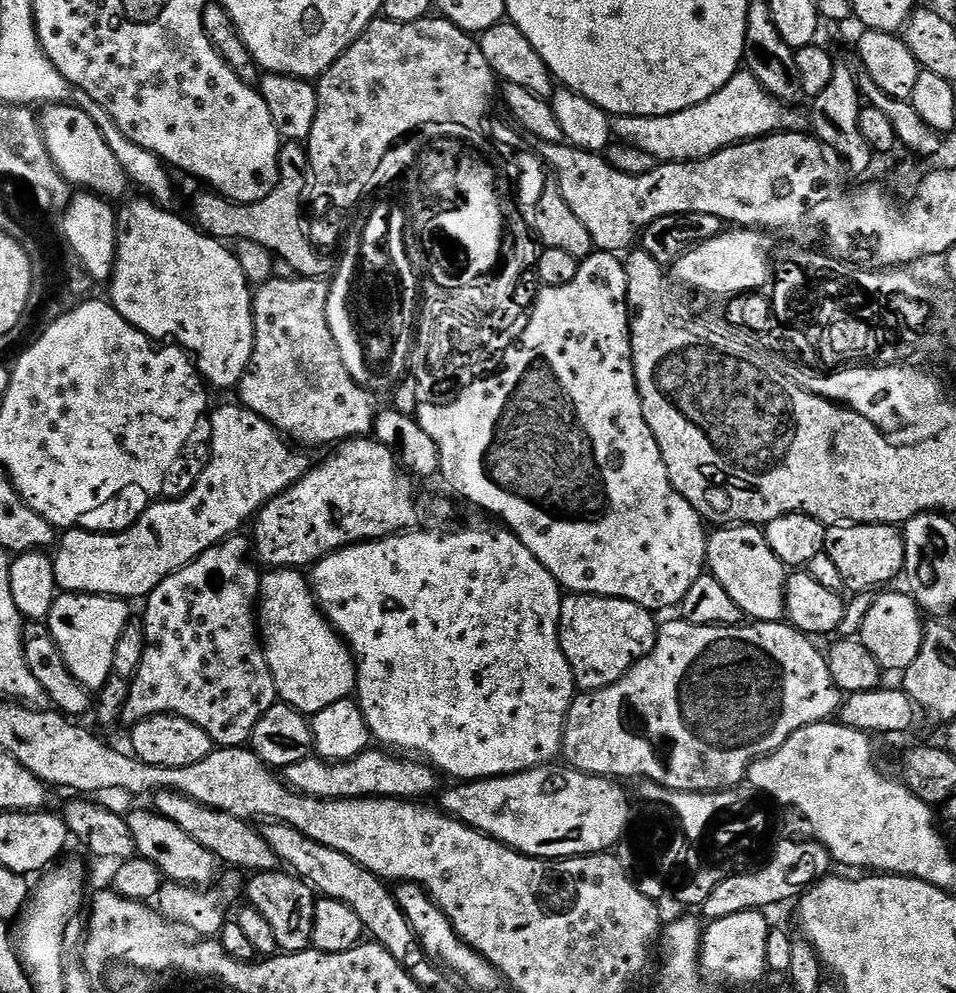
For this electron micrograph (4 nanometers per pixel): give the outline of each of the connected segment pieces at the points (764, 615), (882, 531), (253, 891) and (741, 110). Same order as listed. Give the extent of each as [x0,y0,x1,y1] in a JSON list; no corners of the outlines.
[[707,524,786,622],[823,524,904,593],[246,870,317,954],[611,70,806,162]]

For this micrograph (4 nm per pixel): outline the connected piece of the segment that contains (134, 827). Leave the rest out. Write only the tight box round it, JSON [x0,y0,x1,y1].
[126,810,218,886]

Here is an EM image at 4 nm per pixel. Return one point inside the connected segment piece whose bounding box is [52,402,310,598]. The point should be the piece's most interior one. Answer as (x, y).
(249, 465)

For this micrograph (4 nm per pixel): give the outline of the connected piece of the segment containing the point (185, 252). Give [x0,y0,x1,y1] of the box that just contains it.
[110,198,256,389]

